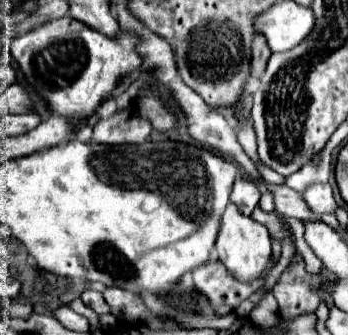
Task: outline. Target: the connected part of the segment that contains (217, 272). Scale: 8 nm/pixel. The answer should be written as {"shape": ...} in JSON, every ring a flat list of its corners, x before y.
{"shape":[[211,261,205,267,193,271,193,283,195,289,207,297,209,305,237,309,241,301,245,301,251,293,261,289,263,279,259,279,257,283,243,285,235,281,219,261]]}

